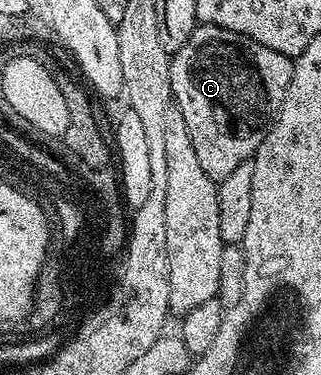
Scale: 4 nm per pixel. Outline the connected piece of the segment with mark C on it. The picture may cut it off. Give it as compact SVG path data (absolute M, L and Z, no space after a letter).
M206 24L196 25L195 30L189 36L189 40L185 40L182 48L171 54L171 96L174 105L176 107L179 105L179 114L183 117L182 129L193 144L193 152L197 152L197 160L201 163L201 172L205 172L205 176L209 176L213 181L219 183L222 178L229 176L229 172L233 172L233 168L237 168L237 164L249 162L255 157L261 140L267 134L268 126L275 121L275 116L279 113L280 106L283 105L285 92L289 88L289 80L293 76L294 67L294 61L289 56L285 56L281 52L273 52L273 48L265 48L265 44L257 44L232 30Z

